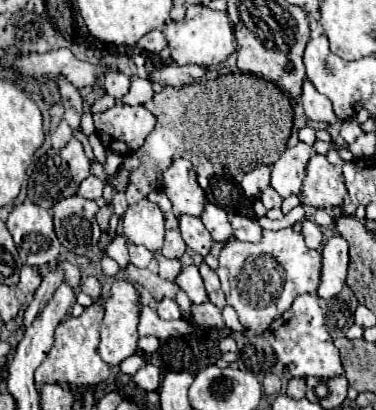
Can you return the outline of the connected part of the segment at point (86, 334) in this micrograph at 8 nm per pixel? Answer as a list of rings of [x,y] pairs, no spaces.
[[[97,278],[83,280],[83,292],[95,298],[95,302],[85,308],[85,312],[77,318],[67,318],[59,324],[55,330],[55,344],[49,350],[43,364],[35,370],[35,384],[75,384],[75,386],[91,386],[99,384],[109,378],[109,364],[101,360],[97,348],[99,348],[99,330],[103,322],[103,308],[97,306],[97,298],[101,294],[101,284]]]

